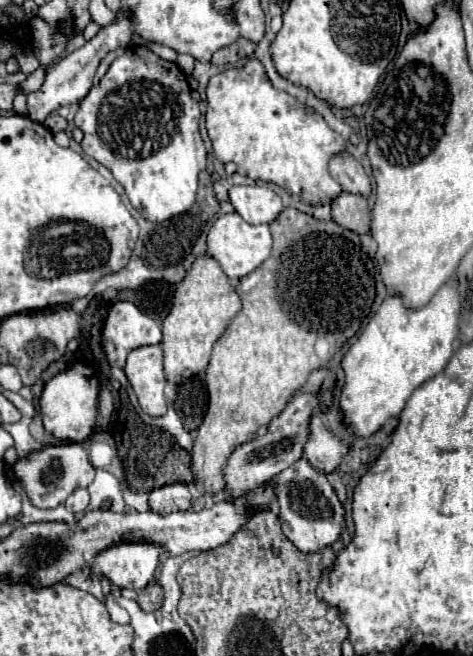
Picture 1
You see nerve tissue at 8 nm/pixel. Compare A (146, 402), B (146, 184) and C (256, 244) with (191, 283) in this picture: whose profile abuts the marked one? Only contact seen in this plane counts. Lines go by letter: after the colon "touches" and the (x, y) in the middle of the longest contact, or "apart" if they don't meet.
A: touches (162, 362)
B: apart
C: touches (218, 263)

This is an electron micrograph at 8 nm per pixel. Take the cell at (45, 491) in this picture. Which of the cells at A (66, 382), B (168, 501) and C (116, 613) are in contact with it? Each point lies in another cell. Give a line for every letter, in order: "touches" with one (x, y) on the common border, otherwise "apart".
A: touches (72, 442)
B: apart
C: apart

